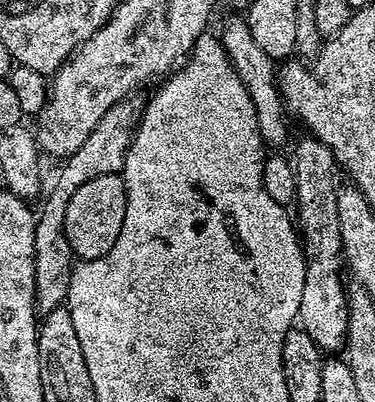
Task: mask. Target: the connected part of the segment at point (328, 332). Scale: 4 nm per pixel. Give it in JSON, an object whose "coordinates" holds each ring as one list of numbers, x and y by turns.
{"coordinates":[[311,134,304,136,292,155,296,182,294,208,297,208,296,222,305,251,306,268,297,321,322,352,336,354,347,345,349,328,349,293,342,280,344,263,336,201,338,180,334,176,336,163,333,152,321,140]]}

